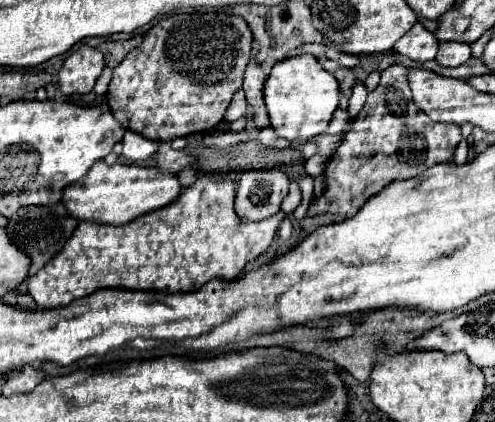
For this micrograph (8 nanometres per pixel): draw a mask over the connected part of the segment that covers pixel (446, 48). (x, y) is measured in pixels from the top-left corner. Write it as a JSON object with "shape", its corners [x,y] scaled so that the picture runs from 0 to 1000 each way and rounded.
{"shape":[[[887,102],[879,145],[895,159],[927,159],[952,135],[952,111],[943,102]]]}

